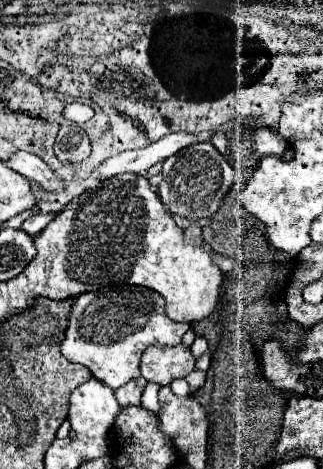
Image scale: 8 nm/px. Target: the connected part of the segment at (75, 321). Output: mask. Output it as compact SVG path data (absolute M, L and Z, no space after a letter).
M126 285L106 287L80 295L72 303L68 329L60 345L60 353L70 363L80 363L92 371L96 379L112 389L126 385L140 377L140 359L152 345L174 347L180 345L182 335L190 329L190 323L170 321L164 313L164 299L152 289Z

